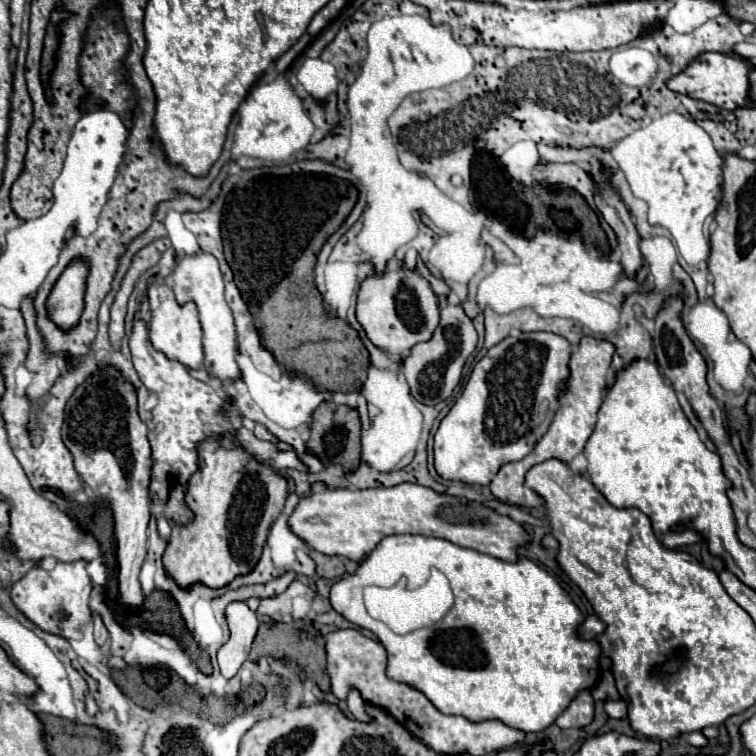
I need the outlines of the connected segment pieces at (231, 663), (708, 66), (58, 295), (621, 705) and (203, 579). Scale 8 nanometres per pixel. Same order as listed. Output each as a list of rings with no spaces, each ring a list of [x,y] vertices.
[[[244,602],[230,604],[226,608],[226,618],[230,626],[230,640],[218,650],[218,664],[222,676],[230,680],[238,674],[240,666],[248,660],[260,622],[258,616]]]
[[[704,52],[694,60],[694,64],[688,64],[684,72],[668,80],[668,88],[680,94],[686,94],[690,98],[714,104],[718,108],[728,108],[734,110],[738,106],[750,104],[748,92],[750,92],[750,82],[748,82],[748,72],[750,72],[750,62],[744,58],[732,58],[726,54],[716,54],[716,52]]]
[[[84,258],[72,260],[56,280],[54,288],[50,290],[50,296],[46,300],[48,318],[62,332],[70,332],[80,324],[80,316],[84,312],[84,294],[86,294],[88,274],[90,274],[90,268]]]
[[[604,700],[604,710],[610,718],[624,718],[626,716],[626,702],[624,700]]]
[[[206,440],[206,444],[198,448],[198,454],[202,468],[190,478],[186,494],[186,504],[190,504],[190,510],[196,514],[194,524],[188,524],[186,528],[170,524],[172,538],[162,562],[166,574],[180,588],[188,590],[194,584],[204,584],[216,590],[254,570],[270,526],[284,510],[288,484],[280,474],[270,472],[270,468],[246,460],[242,452],[218,448],[218,440]]]

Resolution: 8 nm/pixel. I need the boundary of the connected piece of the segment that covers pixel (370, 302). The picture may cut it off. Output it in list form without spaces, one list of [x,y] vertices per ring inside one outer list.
[[[386,268],[382,274],[370,274],[360,288],[356,318],[364,328],[368,340],[386,352],[394,360],[402,360],[416,344],[428,342],[438,326],[438,300],[430,290],[430,284],[418,274],[406,268]]]

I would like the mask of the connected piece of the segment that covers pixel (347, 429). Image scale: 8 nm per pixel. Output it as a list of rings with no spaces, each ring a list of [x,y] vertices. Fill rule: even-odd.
[[[334,402],[320,404],[312,416],[312,422],[310,422],[310,438],[308,438],[306,446],[314,456],[320,458],[320,462],[324,466],[338,464],[338,466],[342,466],[344,472],[354,472],[360,466],[360,418],[358,418],[358,412],[348,410],[346,406],[336,406]]]

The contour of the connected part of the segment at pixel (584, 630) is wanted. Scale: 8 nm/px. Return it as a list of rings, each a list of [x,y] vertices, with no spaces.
[[[588,616],[580,628],[580,634],[584,638],[596,638],[606,630],[606,624],[598,616]]]

